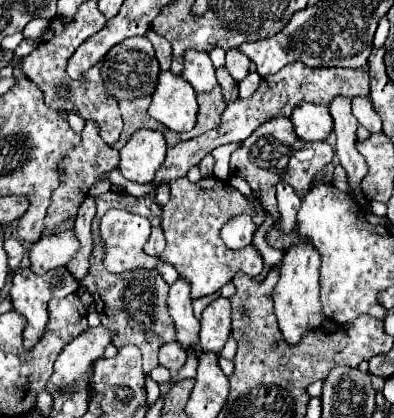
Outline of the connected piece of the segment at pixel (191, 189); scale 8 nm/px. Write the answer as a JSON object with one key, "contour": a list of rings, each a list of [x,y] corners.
{"contour":[[[181,178],[181,180],[171,180],[169,184],[171,184],[171,200],[163,206],[163,214],[161,214],[161,226],[165,230],[167,248],[158,257],[145,253],[143,256],[145,264],[139,269],[156,269],[159,260],[171,262],[181,278],[191,280],[193,298],[215,294],[227,282],[231,282],[235,272],[239,270],[251,276],[263,272],[263,259],[252,245],[229,250],[219,236],[223,222],[229,222],[239,214],[249,214],[249,216],[255,214],[253,204],[249,204],[239,190],[235,190],[229,182],[219,178],[201,178],[195,184],[189,182],[187,178]]]}

